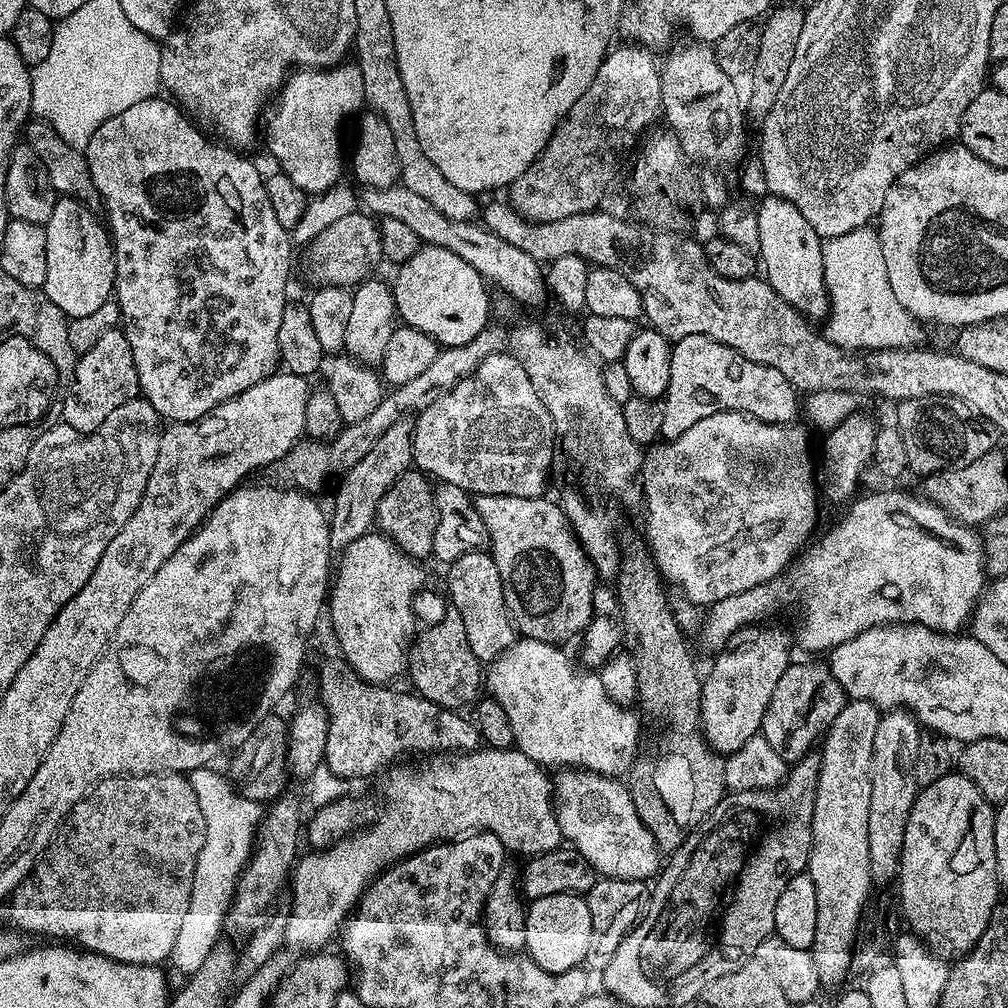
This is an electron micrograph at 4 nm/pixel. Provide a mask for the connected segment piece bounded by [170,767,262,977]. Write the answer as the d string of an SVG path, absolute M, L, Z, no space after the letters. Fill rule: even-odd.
M203 767L196 772L187 773L204 819L204 841L194 870L190 906L178 930L178 938L174 941L174 950L170 957L170 964L178 971L184 972L185 977L192 976L196 970L201 969L202 962L209 958L219 943L217 941L220 938L220 930L225 929L228 907L236 894L236 881L244 873L248 859L252 857L256 833L262 819L259 803L250 800L247 795L239 796L228 785L226 777L208 771L207 767Z

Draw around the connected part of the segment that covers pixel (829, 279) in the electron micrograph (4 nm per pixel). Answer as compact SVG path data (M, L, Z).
M872 226L850 230L850 234L825 239L823 246L824 284L828 288L829 306L828 341L845 350L909 347L918 321L898 302L890 287L879 231Z

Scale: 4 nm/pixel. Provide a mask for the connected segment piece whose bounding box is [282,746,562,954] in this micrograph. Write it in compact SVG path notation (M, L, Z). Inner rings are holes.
M487 746L481 747L479 750L470 752L467 754L452 754L447 758L432 758L429 764L424 764L421 768L404 768L401 772L387 773L388 781L382 786L382 798L384 800L384 813L380 813L375 817L372 825L359 829L357 834L350 834L341 837L337 841L333 841L325 849L309 851L310 854L304 855L296 862L291 878L290 888L292 884L292 904L290 906L290 912L286 920L286 926L282 929L282 938L287 944L296 949L302 950L304 954L312 954L319 951L320 948L326 945L332 938L339 933L339 930L343 927L345 920L351 915L351 912L355 909L356 904L359 903L361 896L363 896L365 889L375 879L375 871L367 870L367 868L376 868L377 871L384 871L388 867L393 866L400 860L407 859L416 852L420 852L421 849L427 848L431 844L439 842L447 842L455 840L461 836L471 836L474 832L489 832L494 834L498 839L502 841L505 849L509 853L521 852L524 858L531 858L533 856L541 856L544 852L553 852L556 848L561 847L562 837L560 835L560 827L558 826L558 818L556 817L556 805L554 803L554 784L551 779L547 780L545 769L539 764L529 758L526 754L522 754L520 749L513 746L511 748L489 748Z

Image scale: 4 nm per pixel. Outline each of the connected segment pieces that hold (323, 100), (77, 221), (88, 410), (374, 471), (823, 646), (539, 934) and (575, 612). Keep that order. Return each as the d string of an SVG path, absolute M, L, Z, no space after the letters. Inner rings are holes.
M355 62L304 66L293 71L275 97L272 113L270 108L266 116L268 148L273 158L280 160L279 171L294 178L309 194L323 194L337 187L342 180L340 175L346 172L346 144L344 148L340 131L344 123L364 107L362 74Z
M60 196L54 206L54 214L50 214L44 225L46 234L46 282L42 291L69 318L83 318L102 306L102 302L113 299L116 287L116 257L114 245L110 239L110 232L98 217L92 213L93 209L73 196Z
M119 327L111 328L106 334L102 334L102 338L98 338L98 342L94 342L94 346L90 346L88 352L77 359L76 373L72 376L72 382L68 385L62 401L63 423L69 424L71 428L82 434L98 430L98 426L102 426L102 422L106 422L106 418L110 418L110 414L118 410L118 406L133 399L139 392L140 383L134 366L134 354L130 354L130 342L126 342Z
M401 418L379 438L378 442L357 464L347 469L340 480L340 489L336 492L336 501L330 508L328 537L333 550L343 550L350 542L361 540L367 532L373 531L376 522L378 502L382 502L382 494L394 486L394 482L403 472L413 467L412 463L412 429L413 421Z
M872 492L851 501L848 516L802 560L797 559L779 578L767 580L742 594L722 598L711 605L708 621L704 624L704 644L720 650L742 628L760 622L780 603L797 604L804 608L798 644L808 652L827 653L842 642L854 638L882 624L920 624L935 632L956 634L969 623L973 609L986 591L984 546L979 535L967 536L967 531L940 507L927 498L911 496L908 492ZM924 528L940 528L944 536L960 531L953 540L939 540Z
M575 892L540 896L527 905L524 918L524 948L526 955L547 972L565 972L581 967L590 950L590 910L583 895Z
M497 494L491 497L493 512L492 516L484 516L484 525L488 531L492 561L498 566L498 574L502 574L503 597L506 598L508 615L517 633L523 639L558 646L574 634L583 633L592 621L596 612L594 594L598 576L568 523L567 511L563 507L560 509L554 501L544 499L540 496L522 498Z

